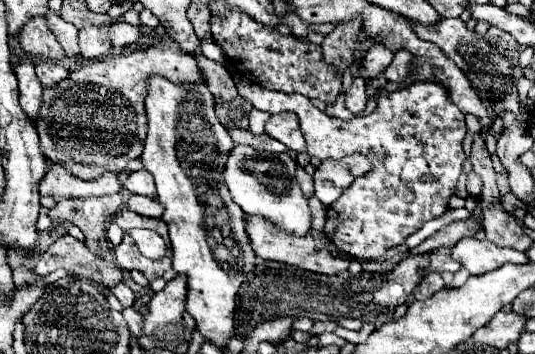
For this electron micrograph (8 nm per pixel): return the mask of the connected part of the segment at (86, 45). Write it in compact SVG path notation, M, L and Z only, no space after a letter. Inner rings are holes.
M110 24L102 26L90 26L86 30L80 30L80 56L86 60L102 60L106 52L110 50L110 38L108 38Z

